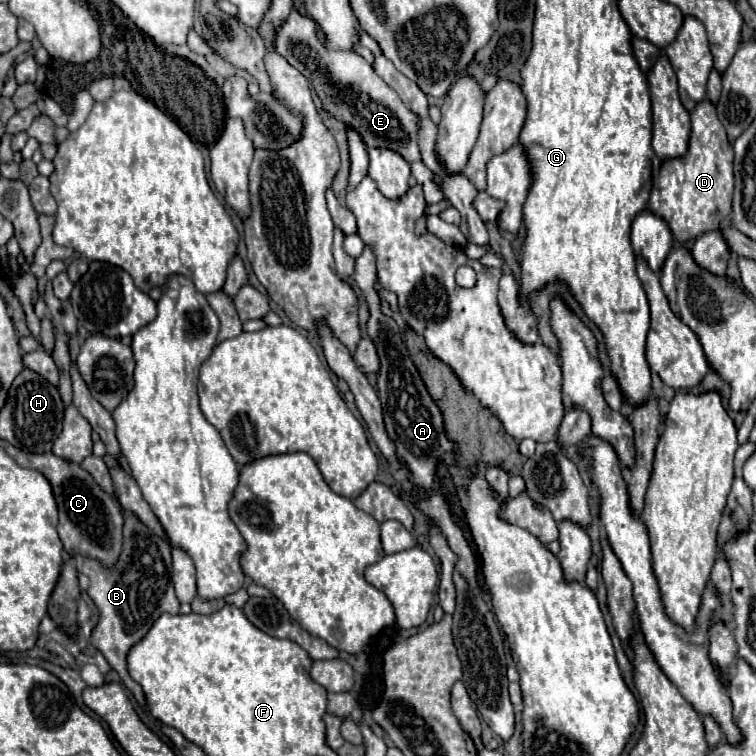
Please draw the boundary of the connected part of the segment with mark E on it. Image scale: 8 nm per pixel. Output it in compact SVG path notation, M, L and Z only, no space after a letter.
M296 9L280 23L274 37L274 49L292 67L296 67L318 93L324 111L336 117L344 127L354 129L366 147L390 149L402 155L408 163L420 161L420 147L416 143L416 115L400 101L396 91L388 87L354 51L328 49L316 35L316 21L300 15Z

